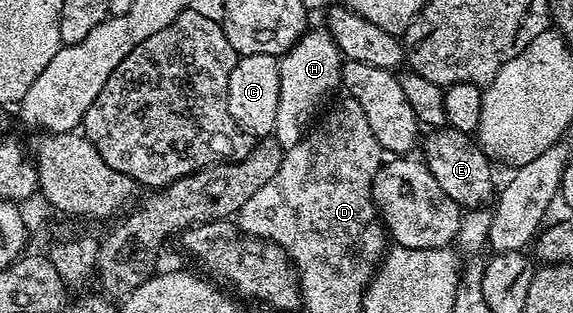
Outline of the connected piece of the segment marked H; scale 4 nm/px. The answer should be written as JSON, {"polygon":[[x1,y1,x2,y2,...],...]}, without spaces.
{"polygon":[[321,27,314,32,313,29,306,30,292,50,280,57,279,63,279,110,275,113,272,139,288,150,294,148,314,127,315,121,330,103,328,100,332,98,333,91,341,88,343,57,339,46,333,41,333,35]]}

